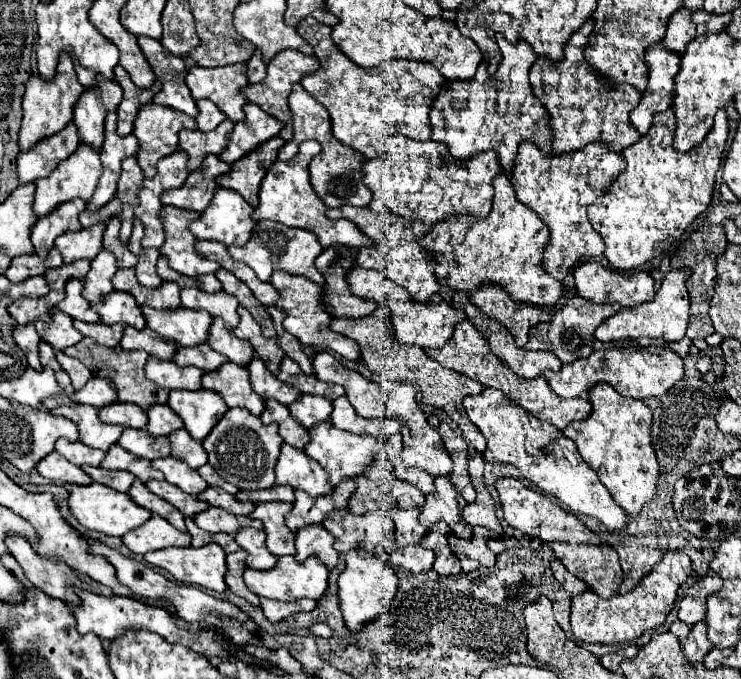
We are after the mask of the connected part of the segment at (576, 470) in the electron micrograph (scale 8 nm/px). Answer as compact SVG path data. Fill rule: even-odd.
M486 388L482 394L464 398L464 408L472 424L486 436L488 446L484 458L488 462L508 462L520 468L522 476L546 494L554 494L568 510L586 514L600 520L608 530L622 532L628 526L628 514L620 510L618 502L608 494L608 488L596 478L596 472L580 458L574 442L564 438L552 424L530 416L524 408L516 406L506 394Z

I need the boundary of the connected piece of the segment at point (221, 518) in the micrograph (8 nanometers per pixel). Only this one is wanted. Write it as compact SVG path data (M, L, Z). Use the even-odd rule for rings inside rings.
M208 508L200 514L194 516L194 522L198 528L206 530L206 532L228 532L228 534L236 534L240 528L244 526L252 526L256 530L262 530L262 522L254 520L250 516L234 516L228 514L226 510L220 508Z

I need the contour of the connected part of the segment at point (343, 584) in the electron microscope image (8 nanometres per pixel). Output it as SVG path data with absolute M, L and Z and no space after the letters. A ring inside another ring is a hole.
M362 550L346 554L346 568L338 578L338 596L344 622L350 630L360 630L366 622L390 610L392 598L396 594L398 578L392 564L382 562L376 554L364 554Z

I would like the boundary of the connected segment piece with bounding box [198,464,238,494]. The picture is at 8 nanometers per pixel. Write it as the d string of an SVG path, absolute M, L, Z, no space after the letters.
M210 464L200 466L200 468L198 468L198 472L200 472L200 476L208 482L208 486L218 486L218 488L226 490L228 494L236 494L236 492L238 492L238 488L236 488L236 486L232 486L232 484L228 484L228 482L224 482L224 480L222 480L214 470L212 470L212 466L210 466Z

